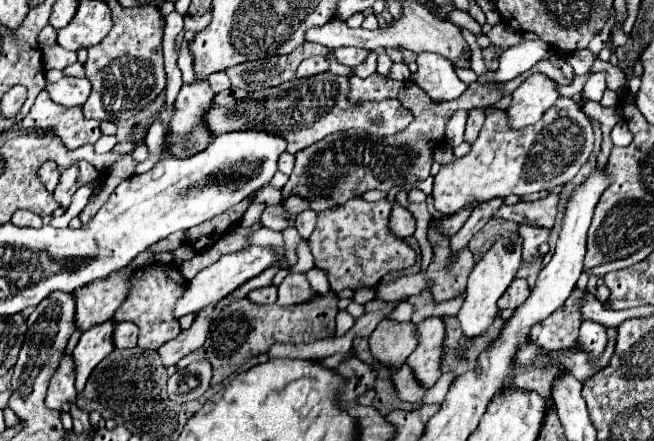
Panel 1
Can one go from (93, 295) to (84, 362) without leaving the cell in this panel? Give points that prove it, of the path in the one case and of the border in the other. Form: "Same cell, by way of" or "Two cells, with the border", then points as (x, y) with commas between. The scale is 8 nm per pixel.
Two cells, with the border (83, 332), (87, 332), (91, 327), (95, 327), (95, 325), (100, 325), (101, 323), (107, 322), (108, 320), (112, 320)

